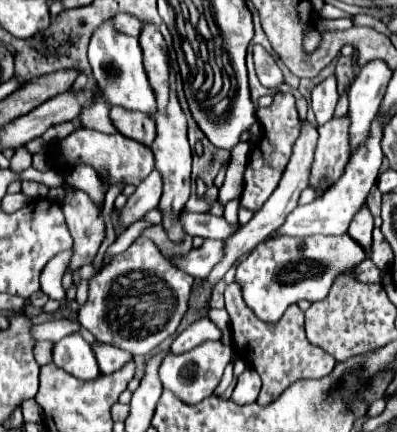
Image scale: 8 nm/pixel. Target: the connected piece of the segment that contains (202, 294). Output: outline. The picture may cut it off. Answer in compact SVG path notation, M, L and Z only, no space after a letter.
M303 119L303 121L301 121L301 135L299 135L299 139L297 139L295 145L293 145L293 153L291 153L291 159L289 159L289 163L287 163L287 167L285 167L285 173L283 173L281 181L279 181L279 187L277 187L275 193L267 199L267 203L261 207L261 211L257 211L257 213L253 215L253 219L251 219L247 225L239 227L231 237L225 239L225 247L223 247L223 257L221 257L221 261L213 267L213 271L209 273L209 277L205 277L205 279L191 291L189 309L193 309L193 311L203 311L203 309L207 309L207 305L209 305L209 301L211 301L213 287L223 279L223 275L239 261L241 255L247 255L247 253L253 251L259 243L263 243L271 233L275 233L275 231L283 225L283 221L287 219L287 215L299 205L299 195L301 195L301 191L309 187L311 163L313 163L313 155L315 155L317 137L319 137L317 127L315 127L313 123L309 123L307 119Z

